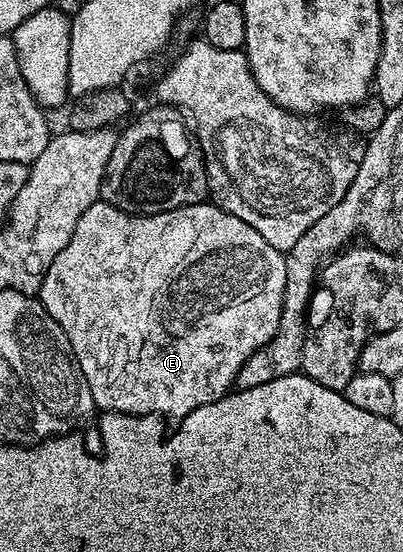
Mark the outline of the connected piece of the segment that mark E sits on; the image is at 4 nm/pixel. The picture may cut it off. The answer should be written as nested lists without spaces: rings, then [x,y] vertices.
[[[98,200],[93,206],[86,208],[86,212],[82,212],[82,220],[78,220],[78,228],[74,228],[70,244],[66,244],[66,248],[62,248],[58,256],[54,256],[54,264],[50,264],[40,285],[38,301],[44,306],[45,312],[60,325],[62,332],[66,332],[66,340],[70,340],[70,348],[82,368],[82,376],[86,376],[86,384],[90,384],[97,411],[179,420],[206,404],[214,404],[233,389],[240,369],[250,360],[250,356],[261,350],[278,333],[285,292],[284,254],[266,244],[266,240],[262,240],[262,236],[258,236],[254,228],[250,228],[219,205],[183,206],[181,210],[171,210],[165,214],[137,216]]]

